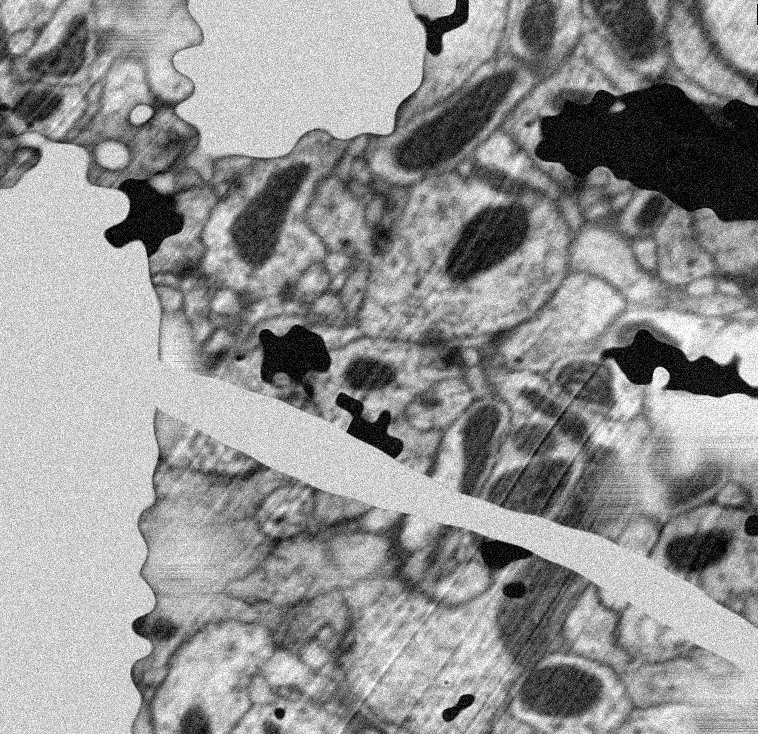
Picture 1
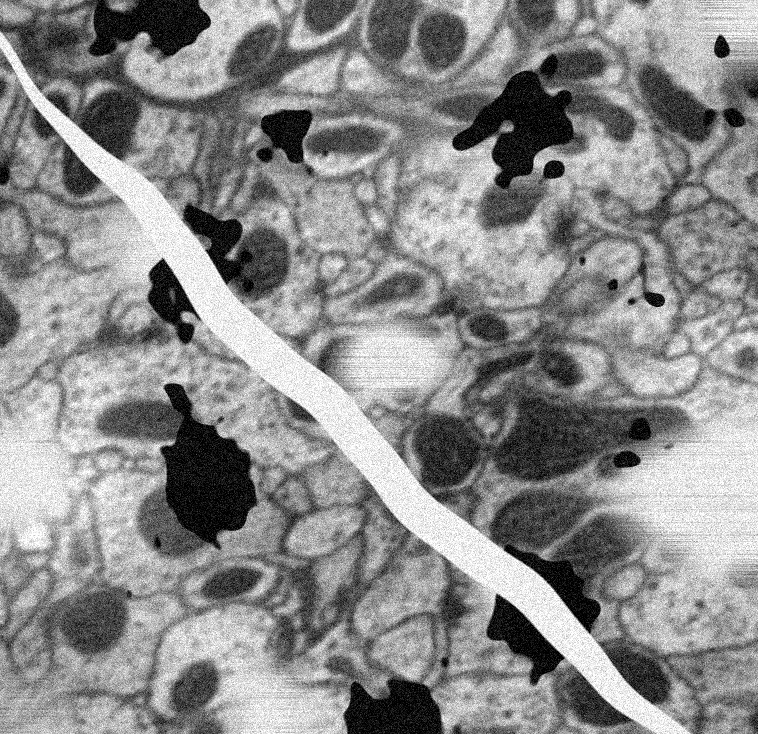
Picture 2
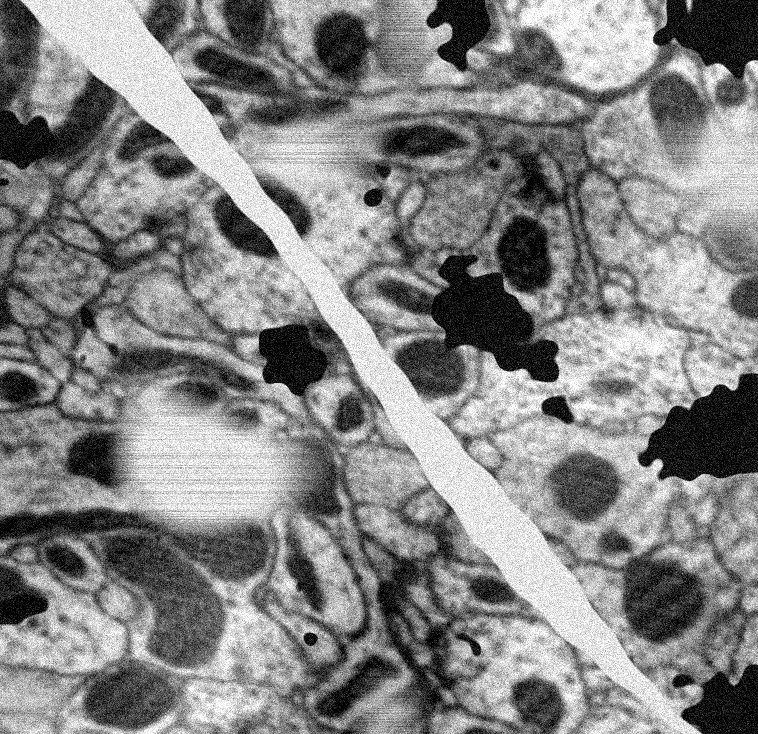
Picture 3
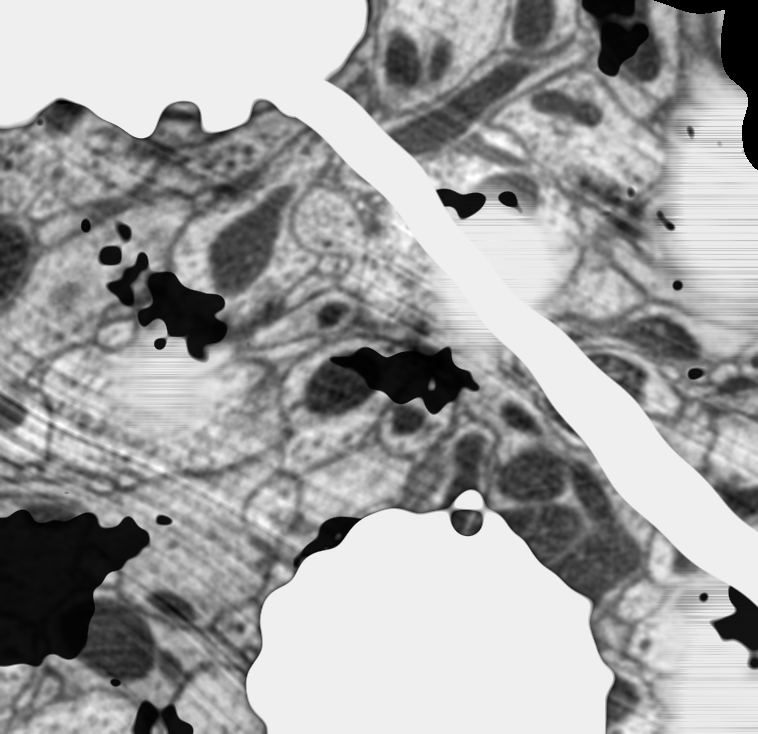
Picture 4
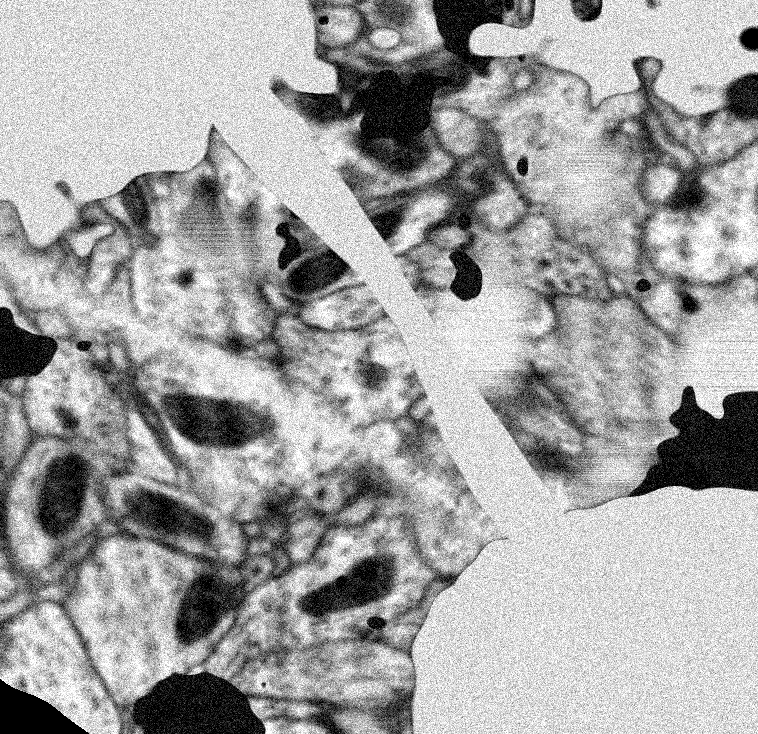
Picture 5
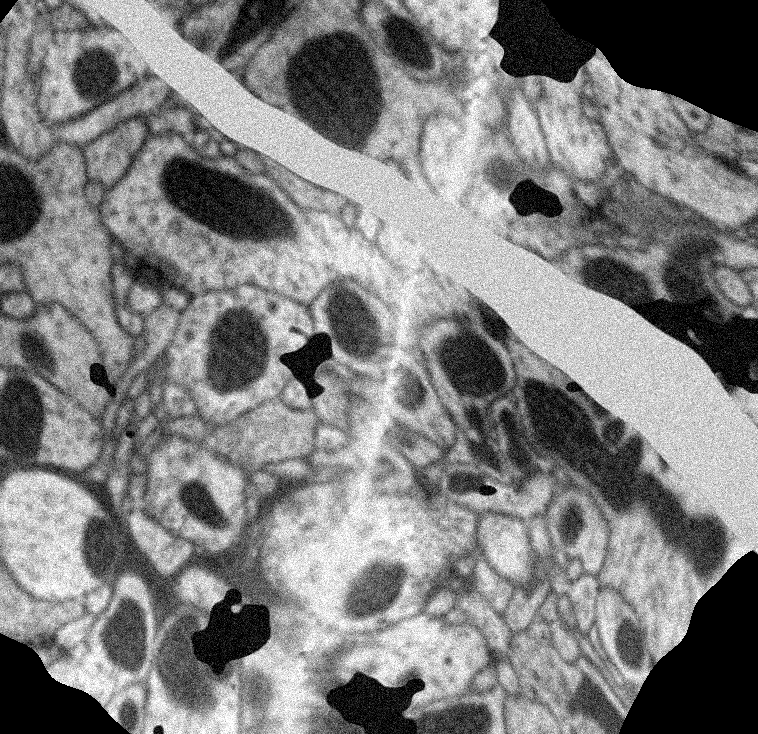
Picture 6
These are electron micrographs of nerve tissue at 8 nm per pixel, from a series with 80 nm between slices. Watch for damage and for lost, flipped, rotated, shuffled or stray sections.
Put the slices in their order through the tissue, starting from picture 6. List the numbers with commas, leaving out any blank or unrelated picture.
6, 2, 3, 4, 1, 5

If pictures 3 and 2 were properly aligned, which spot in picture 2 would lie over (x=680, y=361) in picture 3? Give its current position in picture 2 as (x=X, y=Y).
(x=72, y=393)

